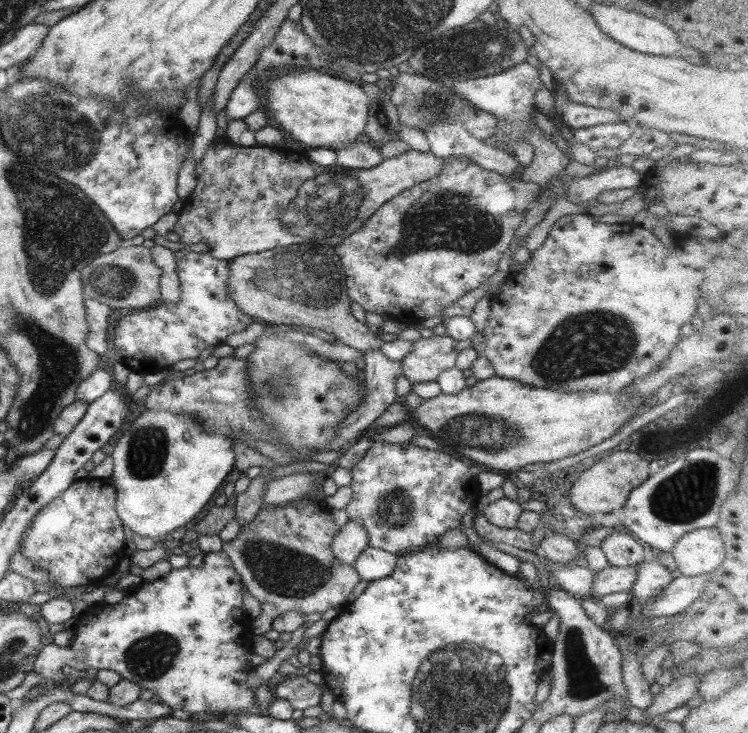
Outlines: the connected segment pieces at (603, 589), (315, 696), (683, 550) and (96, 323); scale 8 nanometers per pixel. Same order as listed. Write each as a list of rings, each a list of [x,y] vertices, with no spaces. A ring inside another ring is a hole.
[[[638,565],[626,568],[612,567],[608,570],[599,571],[592,585],[590,597],[599,600],[600,598],[619,592],[632,593],[636,575],[638,575]]]
[[[306,676],[281,677],[274,680],[272,690],[276,699],[288,701],[295,710],[305,713],[318,711],[322,692],[326,685],[315,685],[308,681]]]
[[[717,527],[694,529],[683,534],[672,549],[683,576],[716,571],[726,556],[725,542]]]
[[[91,297],[84,299],[86,320],[89,324],[89,335],[86,344],[90,350],[103,356],[108,352],[108,316],[112,310],[107,304]]]

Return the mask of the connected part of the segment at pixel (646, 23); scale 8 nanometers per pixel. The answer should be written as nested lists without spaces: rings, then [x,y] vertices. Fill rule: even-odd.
[[[592,1],[590,14],[606,35],[633,51],[652,56],[677,56],[677,52],[685,46],[679,34],[661,20],[626,11],[614,4],[598,4]]]

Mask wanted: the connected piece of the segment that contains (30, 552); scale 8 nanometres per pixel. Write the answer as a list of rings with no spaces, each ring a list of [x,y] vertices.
[[[110,477],[74,480],[64,494],[40,509],[29,525],[19,552],[50,574],[55,587],[98,585],[104,576],[123,567],[127,545],[123,523],[116,516],[115,489]]]

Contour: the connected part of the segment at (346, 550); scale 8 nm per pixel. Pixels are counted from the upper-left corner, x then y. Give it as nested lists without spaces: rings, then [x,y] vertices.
[[[348,521],[341,526],[334,537],[332,550],[343,564],[354,565],[362,551],[369,546],[368,533],[356,521]]]

